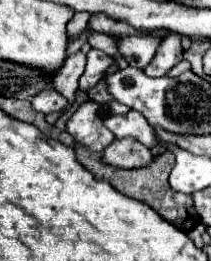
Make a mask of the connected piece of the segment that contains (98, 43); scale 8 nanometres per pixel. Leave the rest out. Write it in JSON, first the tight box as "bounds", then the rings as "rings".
{"bounds":[89,31,129,69],"rings":[[[95,31],[90,33],[89,44],[92,48],[99,49],[104,51],[108,55],[112,55],[117,60],[117,63],[121,69],[126,68],[129,64],[127,61],[119,54],[116,38],[112,36],[108,36],[105,34],[101,34]]]}

